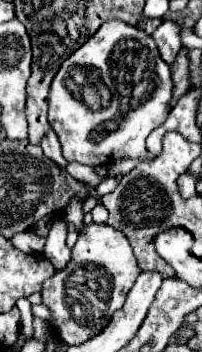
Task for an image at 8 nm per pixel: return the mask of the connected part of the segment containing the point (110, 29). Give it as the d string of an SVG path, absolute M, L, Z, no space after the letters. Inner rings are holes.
M109 20L79 48L75 50L59 68L51 82L49 92L49 122L61 140L63 154L69 162L81 162L87 166L107 166L107 162L123 158L149 158L145 146L151 130L161 126L169 116L169 104L173 98L173 72L171 64L159 56L157 46L149 34L125 24L121 20ZM87 84L95 90L87 90ZM137 110L137 124L121 124L127 112Z

